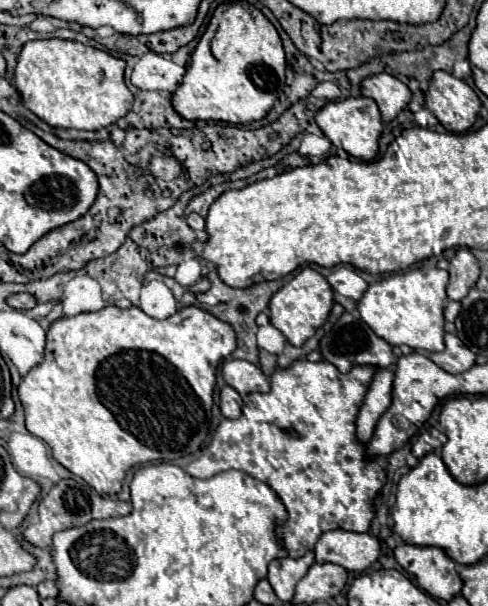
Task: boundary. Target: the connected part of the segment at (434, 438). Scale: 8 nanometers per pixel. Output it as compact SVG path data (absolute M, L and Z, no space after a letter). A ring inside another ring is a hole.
M426 430L422 434L418 434L418 438L412 442L412 454L416 458L426 456L428 452L438 452L442 448L442 444L446 442L446 436L438 430Z

